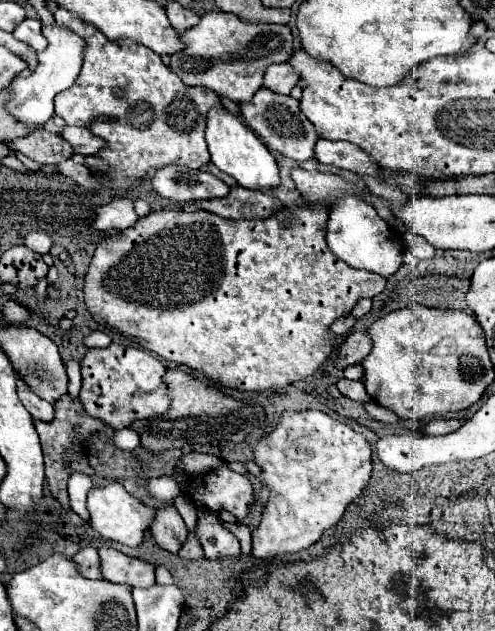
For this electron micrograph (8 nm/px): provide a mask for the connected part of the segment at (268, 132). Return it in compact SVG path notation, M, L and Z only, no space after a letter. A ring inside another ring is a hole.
M260 88L254 98L246 104L240 104L244 122L254 130L254 134L274 152L280 152L286 158L292 158L296 162L306 162L314 158L314 144L320 140L318 132L314 130L312 122L302 116L300 102L292 96L278 96L266 88Z

